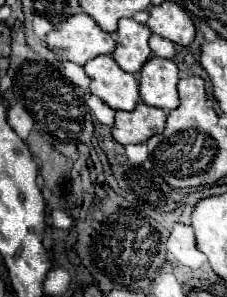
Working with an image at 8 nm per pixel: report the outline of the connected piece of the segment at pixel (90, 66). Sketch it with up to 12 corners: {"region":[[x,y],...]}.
{"region":[[111,56],[85,64],[91,94],[113,110],[133,110],[139,86]]}

